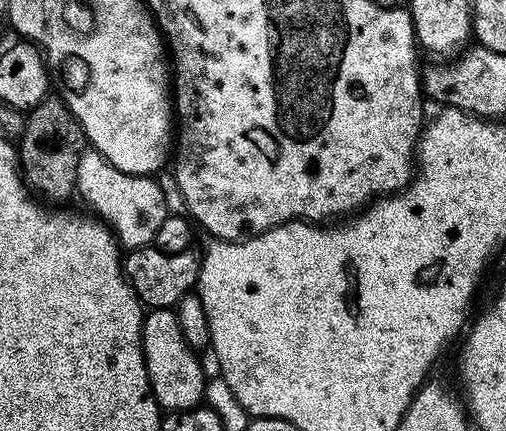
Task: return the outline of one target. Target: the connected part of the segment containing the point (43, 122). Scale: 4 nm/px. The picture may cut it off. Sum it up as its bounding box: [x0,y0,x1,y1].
[17,96,85,205]

